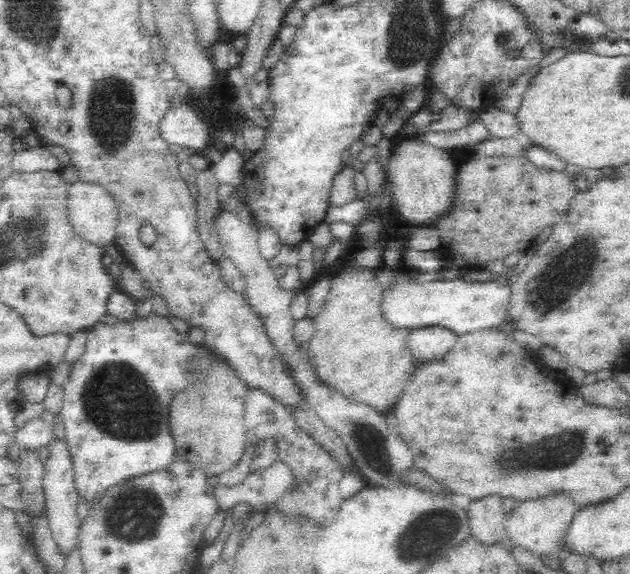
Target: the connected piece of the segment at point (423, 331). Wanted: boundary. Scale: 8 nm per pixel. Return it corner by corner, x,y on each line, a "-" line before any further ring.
420,327
410,330
405,338
405,345
412,351
416,361
424,359
440,359
450,353
457,337
448,329
440,327

